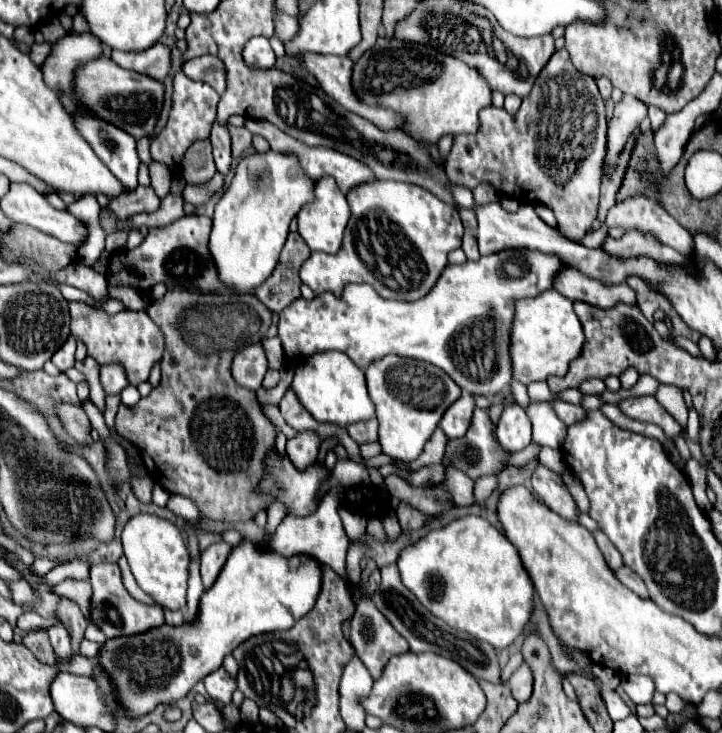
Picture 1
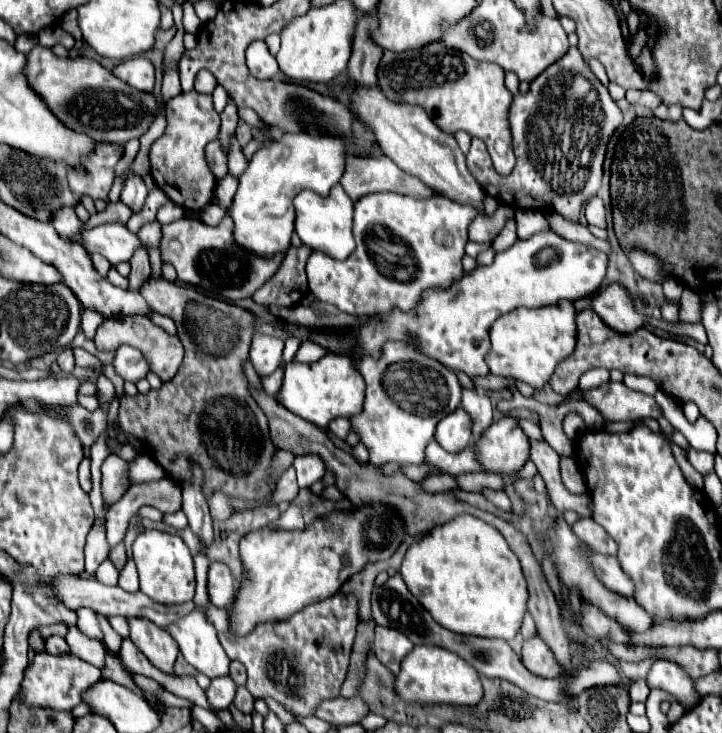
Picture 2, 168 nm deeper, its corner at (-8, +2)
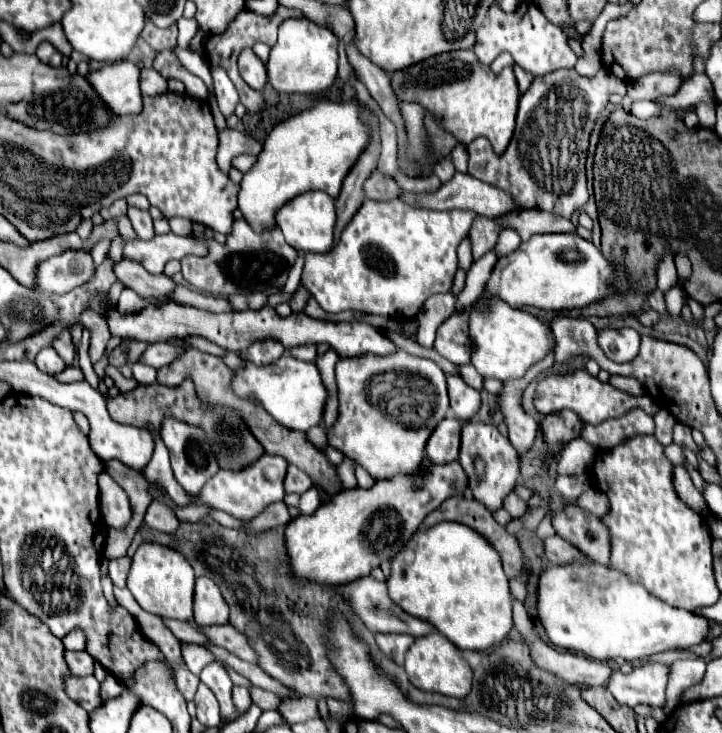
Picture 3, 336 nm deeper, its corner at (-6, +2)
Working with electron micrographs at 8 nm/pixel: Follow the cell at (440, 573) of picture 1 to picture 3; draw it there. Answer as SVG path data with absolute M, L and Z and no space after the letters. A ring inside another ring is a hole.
M442 522L426 530L414 532L410 542L392 560L392 574L386 580L390 598L408 614L434 624L460 650L488 650L500 644L512 630L512 594L500 556L466 524Z

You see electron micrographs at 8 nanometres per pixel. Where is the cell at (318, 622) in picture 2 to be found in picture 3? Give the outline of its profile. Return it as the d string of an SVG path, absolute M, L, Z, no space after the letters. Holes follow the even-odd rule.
M190 620L190 624L194 628L198 628L213 645L226 648L234 656L238 656L242 660L248 660L248 662L258 666L258 654L254 654L254 648L246 640L246 634L238 632L232 624L216 624L212 628L202 628L200 624L196 624L196 620Z

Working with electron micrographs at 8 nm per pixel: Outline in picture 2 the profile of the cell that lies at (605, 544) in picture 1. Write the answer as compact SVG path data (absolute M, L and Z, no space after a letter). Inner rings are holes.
M580 518L580 520L576 520L572 524L572 532L580 540L584 540L584 544L590 546L592 550L596 550L600 554L606 554L606 556L616 556L616 542L592 518Z

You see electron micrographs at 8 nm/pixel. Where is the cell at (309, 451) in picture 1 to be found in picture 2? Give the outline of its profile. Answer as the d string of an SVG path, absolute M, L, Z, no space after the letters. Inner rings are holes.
M298 456L294 460L294 468L300 488L308 488L324 476L324 464L320 464L318 456Z

